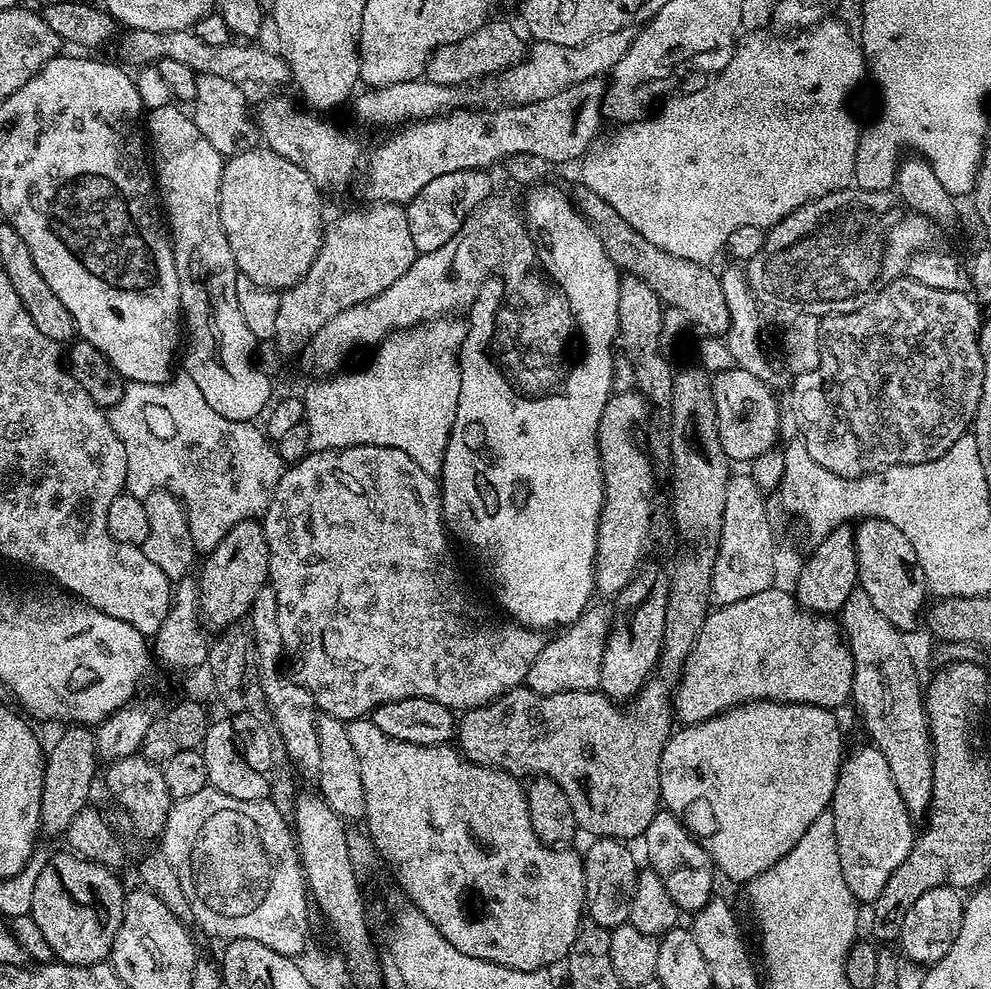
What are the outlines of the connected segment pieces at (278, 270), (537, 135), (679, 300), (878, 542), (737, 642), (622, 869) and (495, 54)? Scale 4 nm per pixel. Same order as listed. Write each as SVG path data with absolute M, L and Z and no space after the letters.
M257 146L237 156L227 157L220 187L220 217L226 242L234 254L239 275L273 290L293 288L305 276L324 241L326 219L320 209L318 185L302 166L294 166L290 158L282 158L267 146Z
M595 76L586 82L578 82L578 86L558 90L558 94L553 94L550 98L542 98L542 102L476 109L465 106L445 112L442 116L434 116L430 120L409 122L399 130L393 131L396 133L369 158L369 201L404 206L416 197L418 190L422 190L422 186L434 182L434 178L442 178L442 174L454 174L454 170L470 170L471 168L488 170L491 169L491 164L496 164L499 160L500 163L507 161L508 157L518 154L538 155L548 160L549 165L552 166L568 164L576 159L579 161L589 151L587 148L595 142L596 135L600 132L605 87L605 77Z
M578 184L571 191L570 199L577 212L594 230L607 256L617 268L646 281L665 307L681 310L695 329L698 327L704 330L703 333L713 337L727 335L730 318L726 298L723 297L719 275L712 272L711 267L666 254L664 250L654 247L652 242L634 231L604 198L598 197L598 194L583 184Z
M871 518L859 521L854 531L859 591L870 594L870 602L874 602L874 607L882 613L886 622L890 622L899 632L911 634L916 623L919 620L921 623L926 608L924 596L927 597L929 591L922 566L918 562L918 554L914 554L914 546L910 546L910 538L906 538L898 526Z
M779 586L762 590L762 594L750 594L750 598L742 598L742 602L730 602L713 607L708 617L702 622L702 630L698 630L698 638L694 642L692 652L684 663L684 670L674 688L674 716L681 725L701 724L710 718L720 716L739 704L749 704L752 700L778 700L783 704L809 704L839 710L852 699L852 683L854 682L854 662L848 645L842 635L842 629L835 619L818 616L808 612L796 603L795 595L791 591L783 592Z
M596 838L591 841L588 853L583 853L584 903L589 921L609 930L628 923L630 902L634 898L634 886L638 875L636 856L622 840Z
M489 19L487 24L474 30L474 34L466 34L466 38L458 42L450 42L434 50L434 54L424 67L423 79L435 84L445 84L451 88L469 86L468 84L474 83L475 80L483 81L485 78L495 76L498 72L505 72L507 68L524 59L526 44L520 41L521 33L519 31L516 33L512 29L510 21L496 19Z

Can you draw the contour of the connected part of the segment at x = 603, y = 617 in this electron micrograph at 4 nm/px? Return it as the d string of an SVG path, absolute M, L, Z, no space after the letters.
M593 603L580 615L575 623L557 631L556 636L545 643L542 654L530 666L527 687L538 694L558 694L559 692L590 692L600 687L602 674L602 654L606 646L608 630L612 627L613 613L604 604Z

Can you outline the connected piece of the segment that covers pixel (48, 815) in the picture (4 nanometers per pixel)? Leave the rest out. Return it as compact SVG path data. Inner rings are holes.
M68 726L56 740L56 745L46 752L44 781L42 782L42 802L40 803L40 831L46 837L67 833L72 819L86 807L92 796L92 783L97 783L96 734L88 726Z

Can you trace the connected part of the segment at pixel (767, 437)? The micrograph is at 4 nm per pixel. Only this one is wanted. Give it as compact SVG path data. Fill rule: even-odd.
M738 367L728 369L726 372L717 372L712 376L714 406L718 414L718 438L722 438L722 450L726 450L729 461L751 462L777 447L776 439L780 436L780 408L768 387L769 385L759 380L754 373Z

